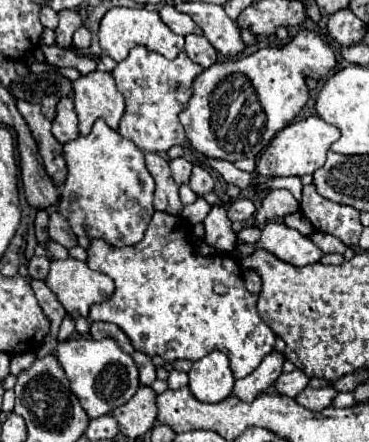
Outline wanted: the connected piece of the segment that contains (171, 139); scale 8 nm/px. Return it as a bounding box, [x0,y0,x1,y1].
[112,47,204,159]

